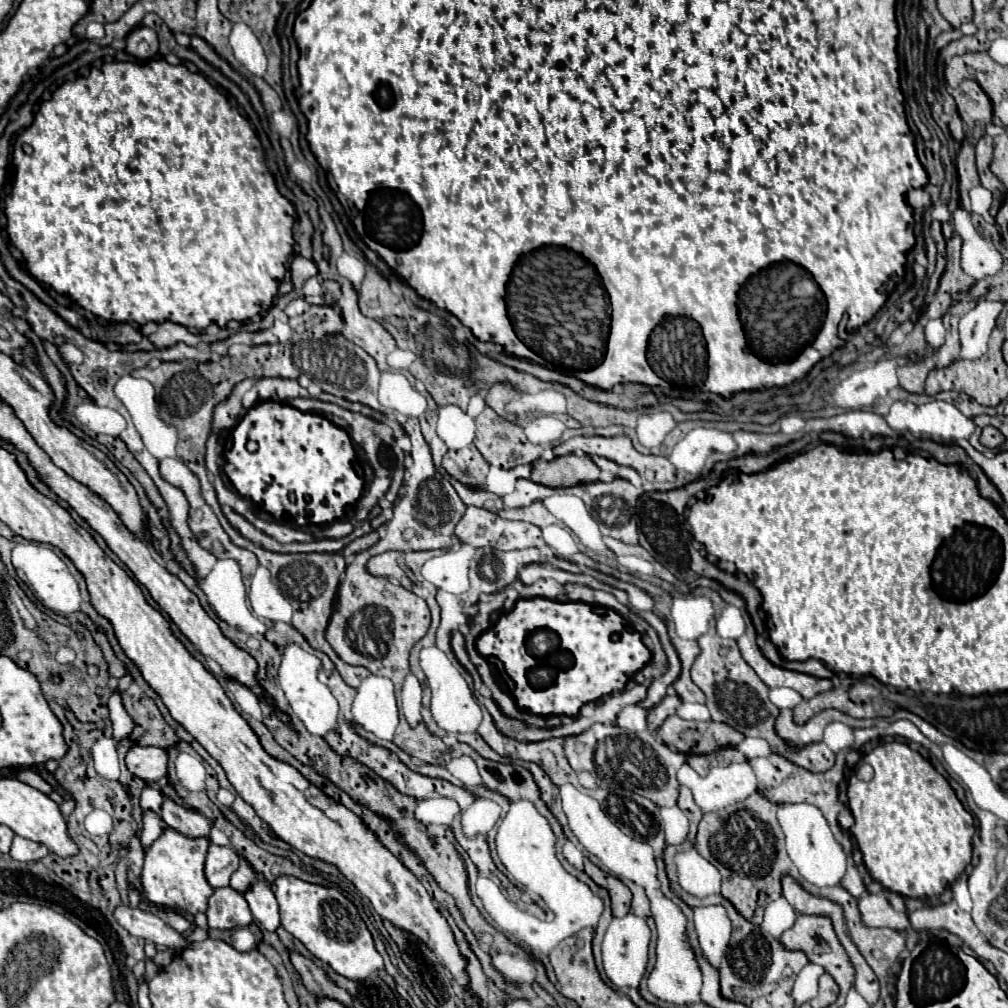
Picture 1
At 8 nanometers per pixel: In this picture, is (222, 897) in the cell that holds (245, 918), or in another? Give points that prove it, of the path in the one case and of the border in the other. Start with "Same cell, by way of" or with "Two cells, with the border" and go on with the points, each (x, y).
Same cell, by way of (240, 905)

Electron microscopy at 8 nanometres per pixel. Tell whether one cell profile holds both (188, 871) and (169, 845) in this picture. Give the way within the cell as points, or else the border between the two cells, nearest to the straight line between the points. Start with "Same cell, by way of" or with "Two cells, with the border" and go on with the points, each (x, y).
Same cell, by way of (176, 858)

